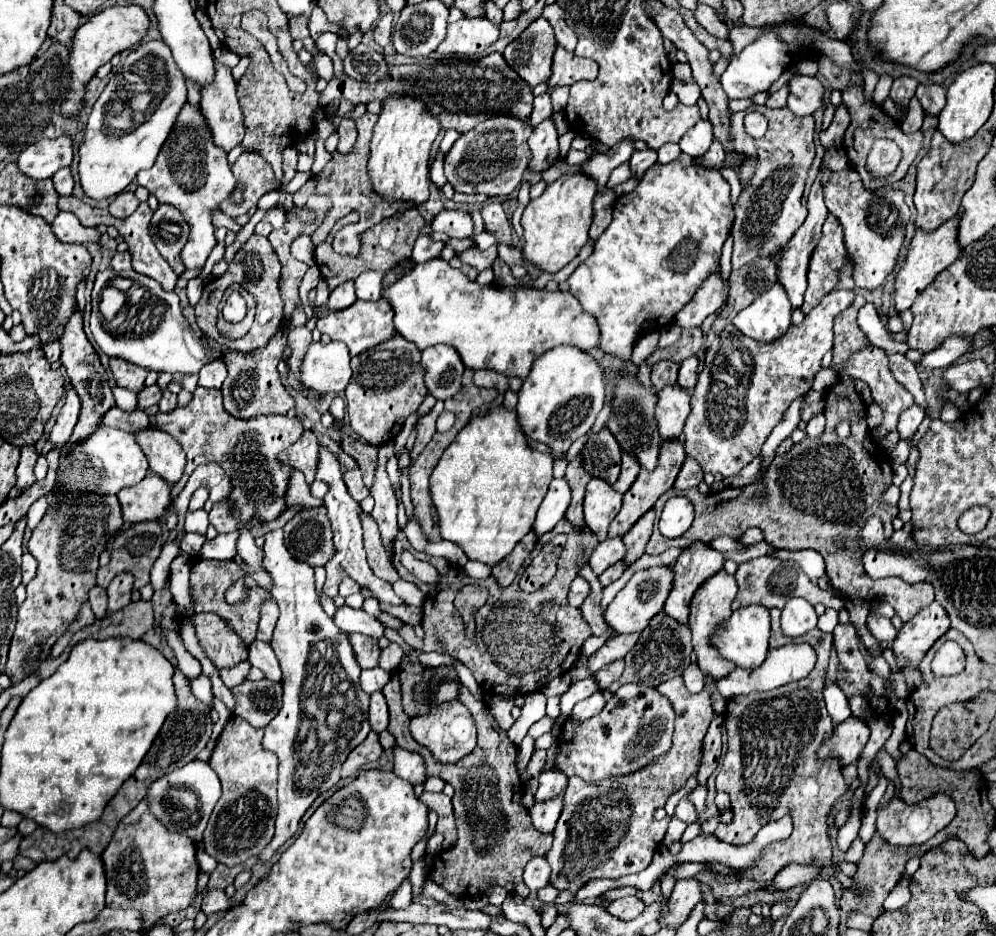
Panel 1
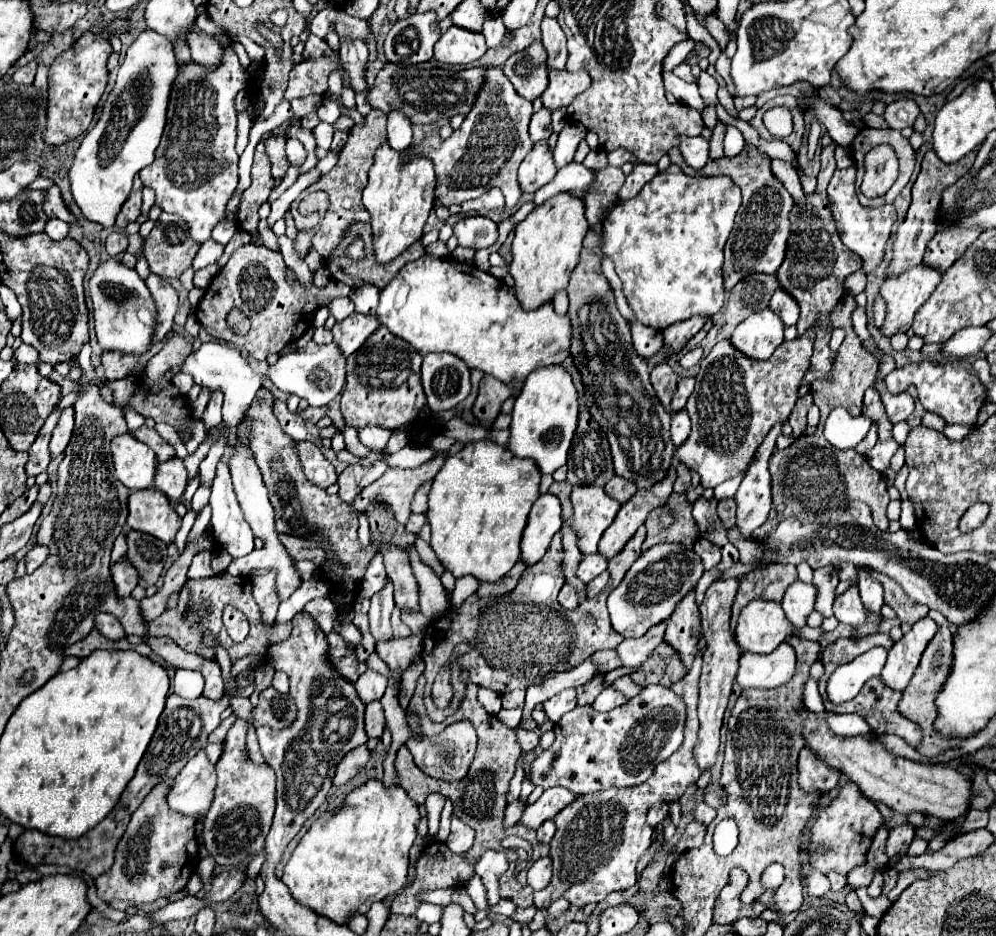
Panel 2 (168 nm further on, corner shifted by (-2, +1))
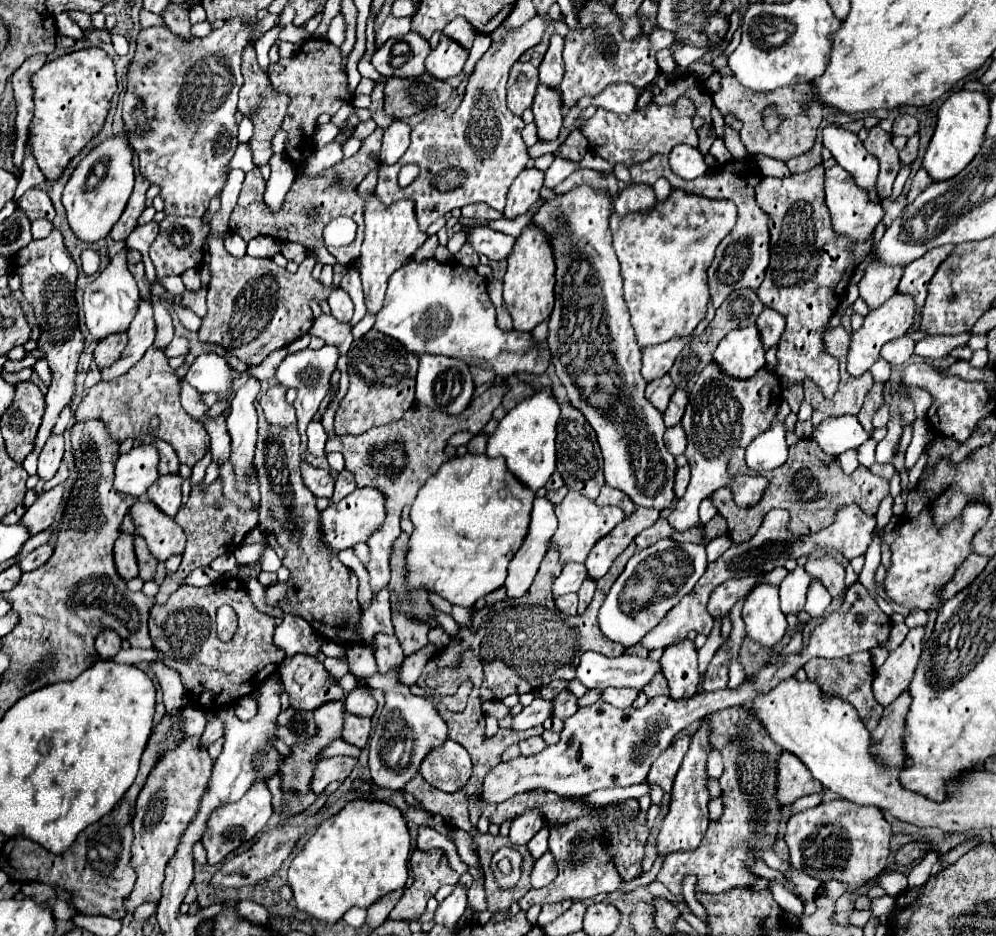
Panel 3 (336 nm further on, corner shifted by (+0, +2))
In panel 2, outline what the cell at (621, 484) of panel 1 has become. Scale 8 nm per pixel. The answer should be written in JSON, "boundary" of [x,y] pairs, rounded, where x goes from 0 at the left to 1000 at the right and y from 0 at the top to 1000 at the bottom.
{"boundary":[[[615,510],[605,522],[609,525],[609,529],[613,529],[615,533],[619,533],[621,537],[630,537],[638,529],[638,525],[640,525],[638,518],[634,518],[632,514],[628,514],[623,510]]]}

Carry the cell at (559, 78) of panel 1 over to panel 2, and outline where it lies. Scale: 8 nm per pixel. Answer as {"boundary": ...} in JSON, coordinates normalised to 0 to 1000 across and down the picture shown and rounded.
{"boundary":[[[551,76],[551,93],[543,101],[545,114],[557,119],[569,114],[581,99],[585,99],[593,89],[593,82],[587,76]]]}

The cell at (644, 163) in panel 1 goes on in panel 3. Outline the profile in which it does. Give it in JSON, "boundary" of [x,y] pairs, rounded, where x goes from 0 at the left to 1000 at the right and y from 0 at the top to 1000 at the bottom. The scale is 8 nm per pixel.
{"boundary":[[[642,194],[642,197],[632,197],[628,203],[619,209],[617,214],[617,226],[619,229],[630,229],[630,226],[640,226],[640,224],[654,224],[658,220],[658,205],[654,199]]]}

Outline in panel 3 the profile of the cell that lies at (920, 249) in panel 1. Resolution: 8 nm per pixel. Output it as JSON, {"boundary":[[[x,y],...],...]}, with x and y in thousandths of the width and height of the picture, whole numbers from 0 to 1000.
{"boundary":[[[899,312],[897,318],[893,318],[889,325],[885,325],[883,329],[874,331],[864,348],[864,353],[856,355],[854,359],[854,374],[850,378],[850,397],[854,402],[864,402],[868,395],[872,395],[883,382],[885,382],[885,372],[887,368],[891,368],[893,363],[897,361],[903,361],[907,357],[913,355],[913,350],[917,348],[917,340],[919,340],[919,331],[921,331],[921,325],[919,325],[919,318],[915,314],[909,314],[909,312]]]}

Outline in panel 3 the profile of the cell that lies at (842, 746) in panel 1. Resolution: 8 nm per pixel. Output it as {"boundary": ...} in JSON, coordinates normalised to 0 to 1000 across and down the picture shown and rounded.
{"boundary":[[[786,803],[782,814],[782,853],[786,861],[796,859],[800,853],[826,844],[824,835],[816,833],[812,823],[798,806]]]}

